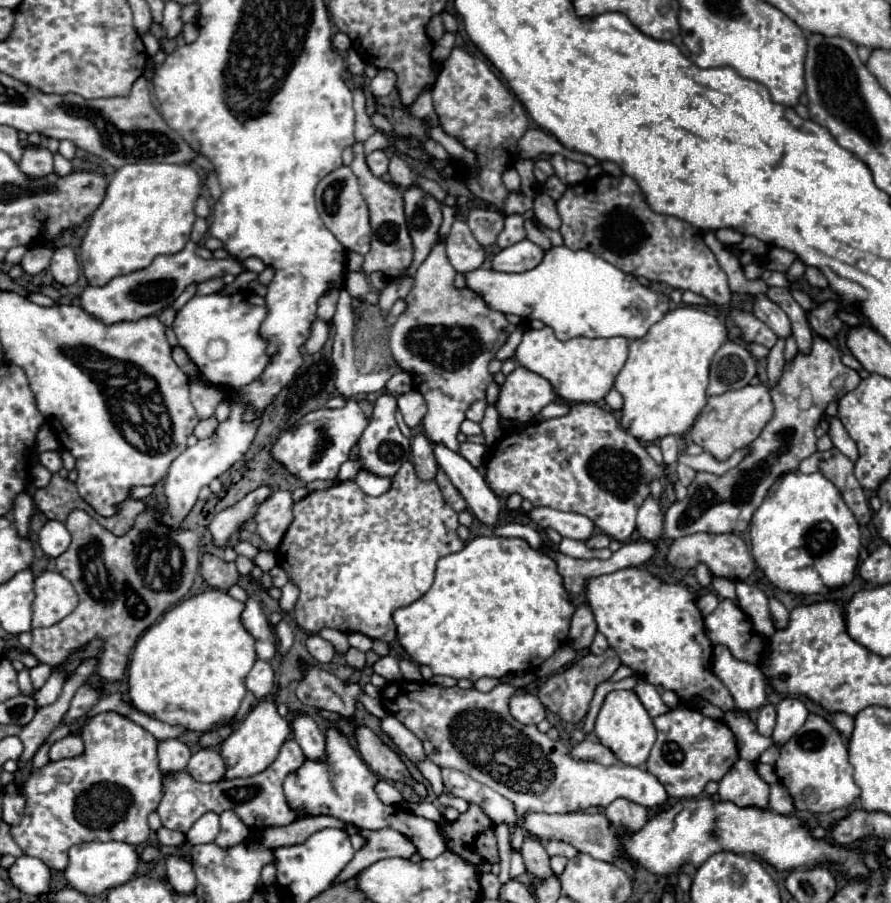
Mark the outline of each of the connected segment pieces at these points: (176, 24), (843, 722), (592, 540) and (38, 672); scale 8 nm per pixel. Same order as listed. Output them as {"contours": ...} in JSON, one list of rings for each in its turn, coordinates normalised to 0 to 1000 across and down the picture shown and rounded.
{"contours":[[[[196,1],[185,3],[183,30],[185,30],[185,37],[190,43],[196,43],[203,37],[205,25],[203,25],[203,6],[201,3],[196,3]]],[[[937,790],[930,794],[933,801],[939,805],[939,810],[948,816],[948,818],[955,818],[955,812],[957,812],[957,805],[960,805],[960,798],[957,794],[948,792],[948,790]]],[[[679,590],[666,592],[666,595],[661,595],[661,597],[657,599],[657,604],[663,606],[663,608],[677,608],[677,606],[684,606],[684,601],[686,601],[686,595],[679,592]]],[[[44,734],[42,739],[35,741],[35,754],[37,756],[51,756],[57,748],[57,739],[53,739],[51,734]]]]}

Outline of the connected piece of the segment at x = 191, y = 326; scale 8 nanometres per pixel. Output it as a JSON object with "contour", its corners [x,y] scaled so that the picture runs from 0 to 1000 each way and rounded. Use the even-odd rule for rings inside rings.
{"contour":[[[268,322],[262,327],[239,324],[230,329],[219,327],[205,342],[201,342],[194,367],[201,375],[201,382],[223,406],[223,411],[235,420],[237,426],[268,431],[288,420],[302,402],[297,380],[291,373],[291,360],[297,349],[297,331],[293,327],[286,327],[284,322]],[[239,378],[253,380],[253,389],[246,398],[235,393],[235,384]]]}

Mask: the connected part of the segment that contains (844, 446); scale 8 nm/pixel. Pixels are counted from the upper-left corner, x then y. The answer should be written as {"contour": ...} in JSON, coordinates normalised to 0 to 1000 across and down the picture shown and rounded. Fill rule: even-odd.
{"contour":[[[926,460],[926,466],[930,468],[930,484],[933,484],[935,493],[942,499],[946,499],[946,504],[951,504],[955,511],[960,511],[962,508],[962,495],[960,495],[960,488],[948,477],[946,468],[939,462],[930,462],[930,460]]]}

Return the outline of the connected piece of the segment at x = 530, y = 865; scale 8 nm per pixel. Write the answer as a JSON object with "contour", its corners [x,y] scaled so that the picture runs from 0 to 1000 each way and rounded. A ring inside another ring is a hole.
{"contour":[[[591,927],[587,931],[587,938],[585,938],[585,947],[589,951],[589,960],[591,965],[603,971],[603,973],[612,973],[614,969],[621,969],[618,960],[616,960],[616,947],[612,942],[612,938],[607,936],[605,929],[600,927]]]}

